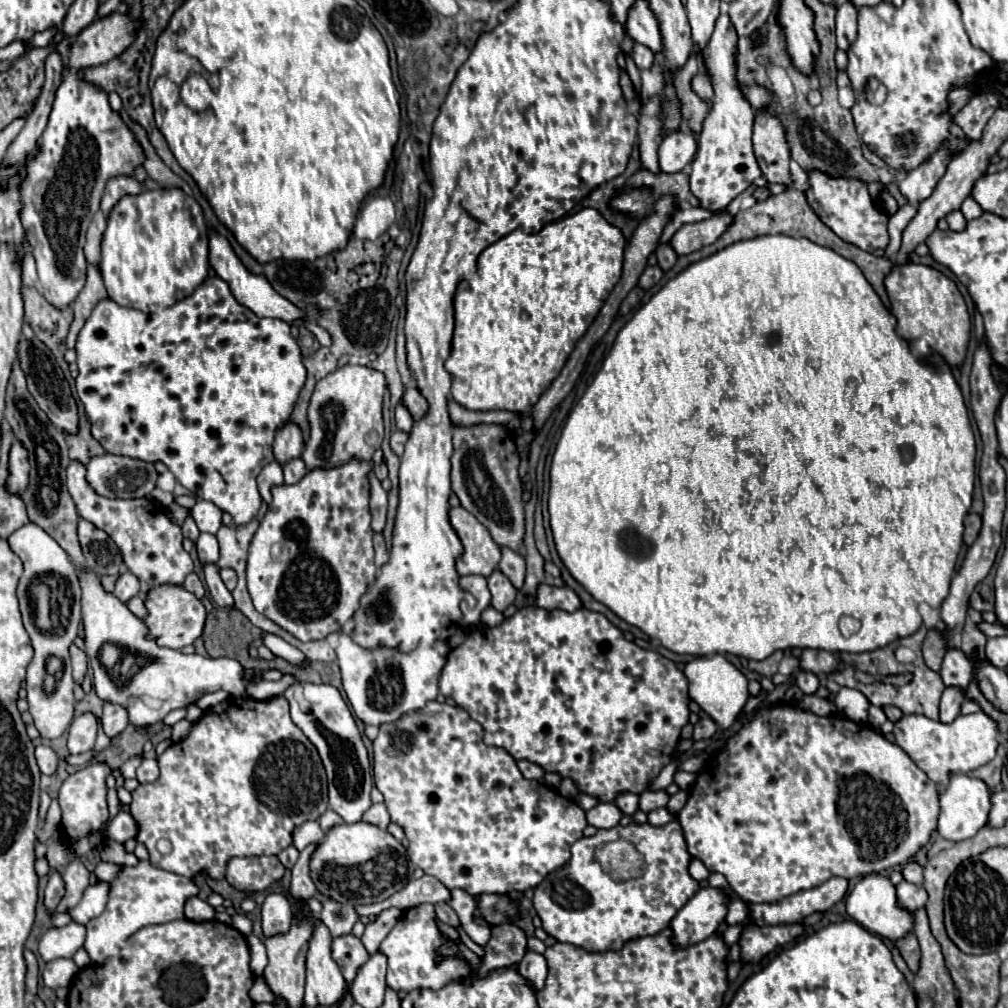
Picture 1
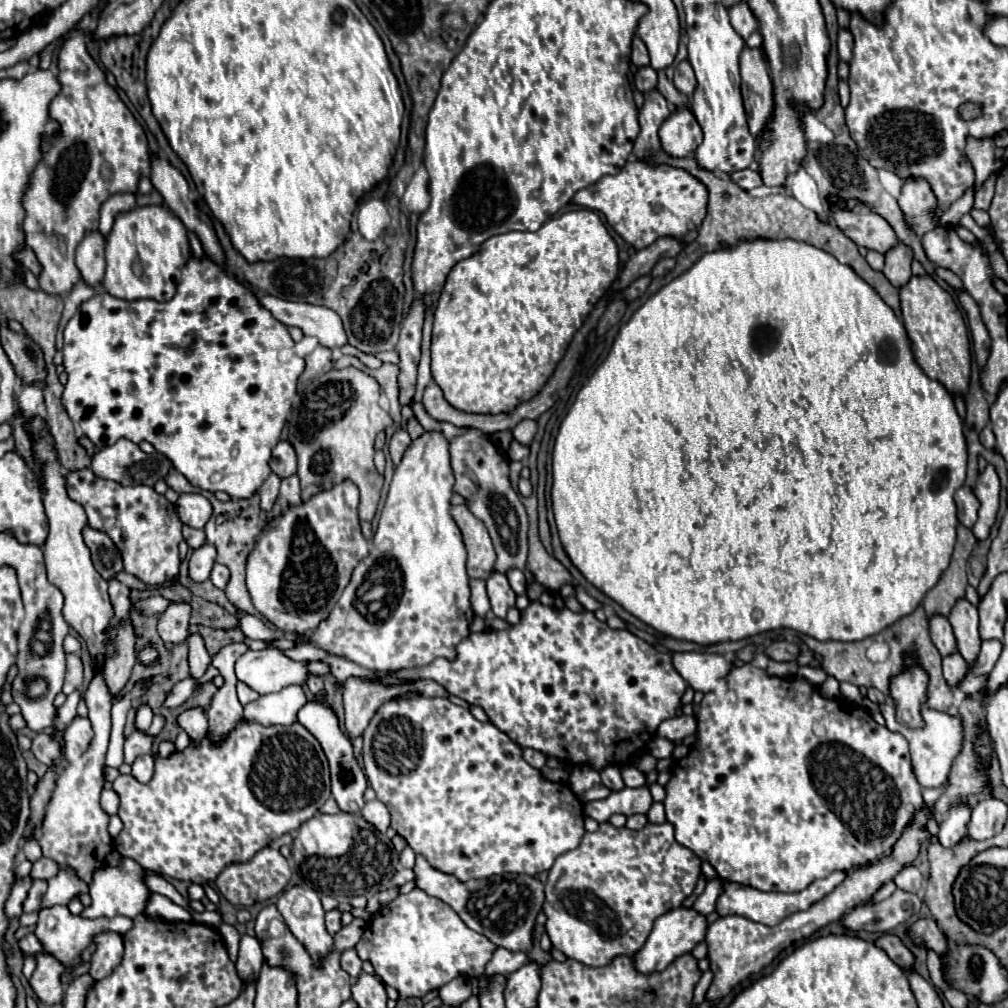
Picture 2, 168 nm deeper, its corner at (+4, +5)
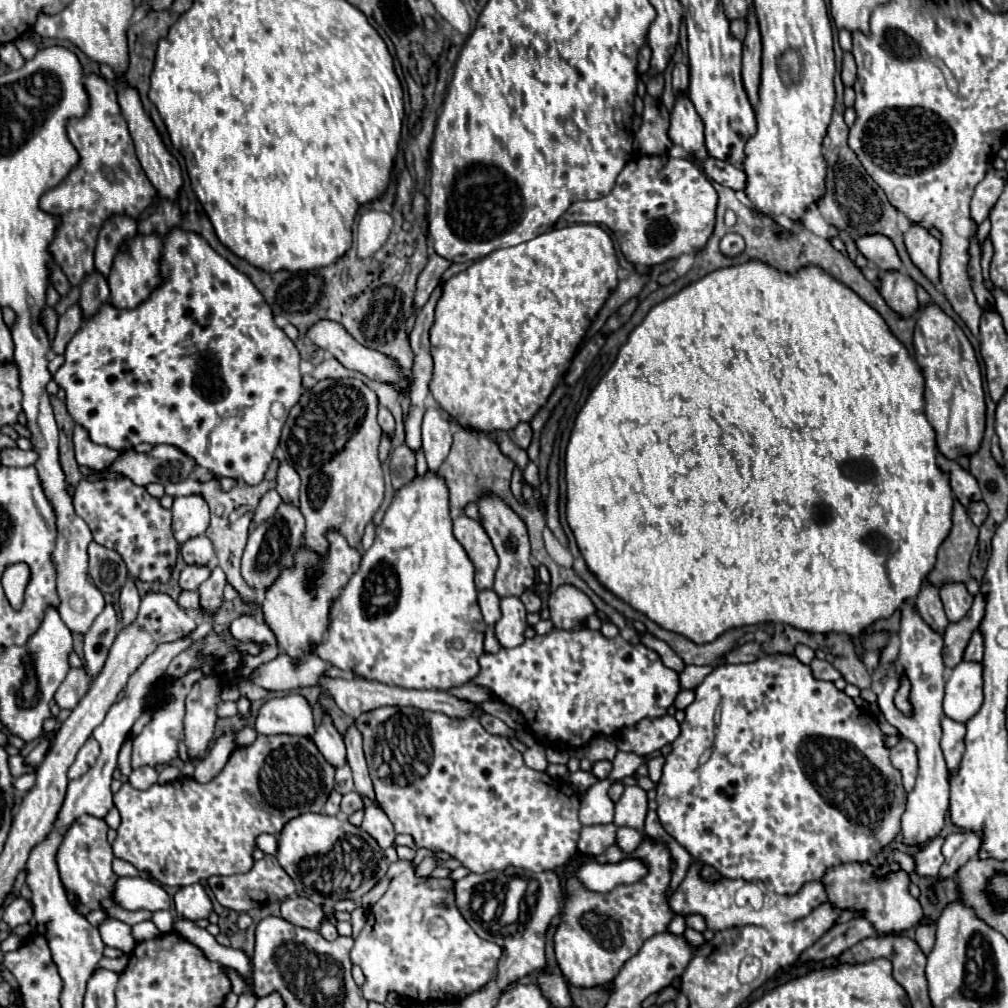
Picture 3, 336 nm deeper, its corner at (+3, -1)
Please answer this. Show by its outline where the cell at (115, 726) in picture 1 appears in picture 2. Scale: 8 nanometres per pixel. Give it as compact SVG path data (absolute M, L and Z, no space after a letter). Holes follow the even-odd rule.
M122 620L122 628L118 628L118 636L114 640L114 656L106 662L104 676L110 692L118 696L126 686L130 672L134 666L134 626L132 620Z

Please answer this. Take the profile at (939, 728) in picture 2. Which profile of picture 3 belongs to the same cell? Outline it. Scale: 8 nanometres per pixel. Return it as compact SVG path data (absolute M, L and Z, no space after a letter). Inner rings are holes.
M899 736L899 744L891 748L891 762L895 768L901 770L905 778L905 790L911 792L917 778L917 750L915 744L903 736Z

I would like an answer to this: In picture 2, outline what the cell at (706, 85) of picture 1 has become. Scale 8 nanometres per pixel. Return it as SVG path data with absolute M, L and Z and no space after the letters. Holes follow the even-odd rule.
M682 60L682 62L676 66L674 86L676 86L682 94L686 94L686 96L690 96L690 94L694 92L694 88L696 88L696 78L694 78L694 70L692 70L692 66L690 66L688 60Z

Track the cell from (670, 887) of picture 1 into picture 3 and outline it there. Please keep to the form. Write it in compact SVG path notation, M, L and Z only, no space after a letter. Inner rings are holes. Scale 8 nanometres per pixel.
M647 838L631 854L623 852L617 844L611 844L603 854L593 856L593 860L599 864L617 864L627 858L641 860L647 866L647 874L641 880L633 884L621 884L607 894L593 892L581 884L575 874L583 864L581 858L569 860L569 864L563 868L567 890L563 896L561 922L557 926L553 942L557 964L573 986L591 988L603 982L611 982L621 966L641 948L641 944L647 938L665 932L669 922L675 918L667 896L673 876L673 856L669 846L663 840Z

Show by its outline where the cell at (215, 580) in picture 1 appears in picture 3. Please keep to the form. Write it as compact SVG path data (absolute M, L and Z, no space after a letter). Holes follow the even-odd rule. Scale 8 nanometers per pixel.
M325 712L321 718L321 724L315 728L313 742L319 746L319 752L331 762L333 766L343 766L345 764L345 744L343 736L337 732L331 716Z

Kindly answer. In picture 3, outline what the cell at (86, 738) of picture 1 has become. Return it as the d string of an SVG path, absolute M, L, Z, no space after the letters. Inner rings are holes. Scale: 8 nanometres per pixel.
M89 738L89 740L83 744L83 748L77 752L77 758L75 758L75 762L71 764L71 768L69 768L69 778L71 778L71 780L73 780L73 778L79 778L79 776L87 770L87 766L91 766L91 762L95 762L97 754L99 754L99 744L95 742L95 738Z

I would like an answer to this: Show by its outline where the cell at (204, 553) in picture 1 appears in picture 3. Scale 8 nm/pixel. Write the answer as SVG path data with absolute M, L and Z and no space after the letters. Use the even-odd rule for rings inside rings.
M189 564L183 568L181 578L179 578L179 586L183 590L197 590L211 574L209 566L197 566L197 564Z

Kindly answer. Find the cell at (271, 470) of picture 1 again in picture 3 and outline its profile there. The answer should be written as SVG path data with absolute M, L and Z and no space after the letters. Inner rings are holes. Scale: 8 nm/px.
M269 490L269 492L261 498L261 502L259 502L257 510L255 510L255 522L257 522L257 524L263 524L267 518L273 518L273 514L275 514L275 510L277 510L277 506L279 506L281 502L283 502L283 500L281 500L279 492L277 492L277 490Z

